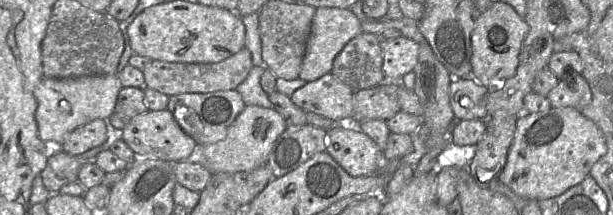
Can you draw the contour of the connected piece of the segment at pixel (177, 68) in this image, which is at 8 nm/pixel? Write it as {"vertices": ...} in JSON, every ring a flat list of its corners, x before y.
{"vertices":[[243,48,227,59,212,64,176,63,153,60,142,71,147,88,163,93,169,97,185,93,212,93,236,90,253,68,251,54]]}

